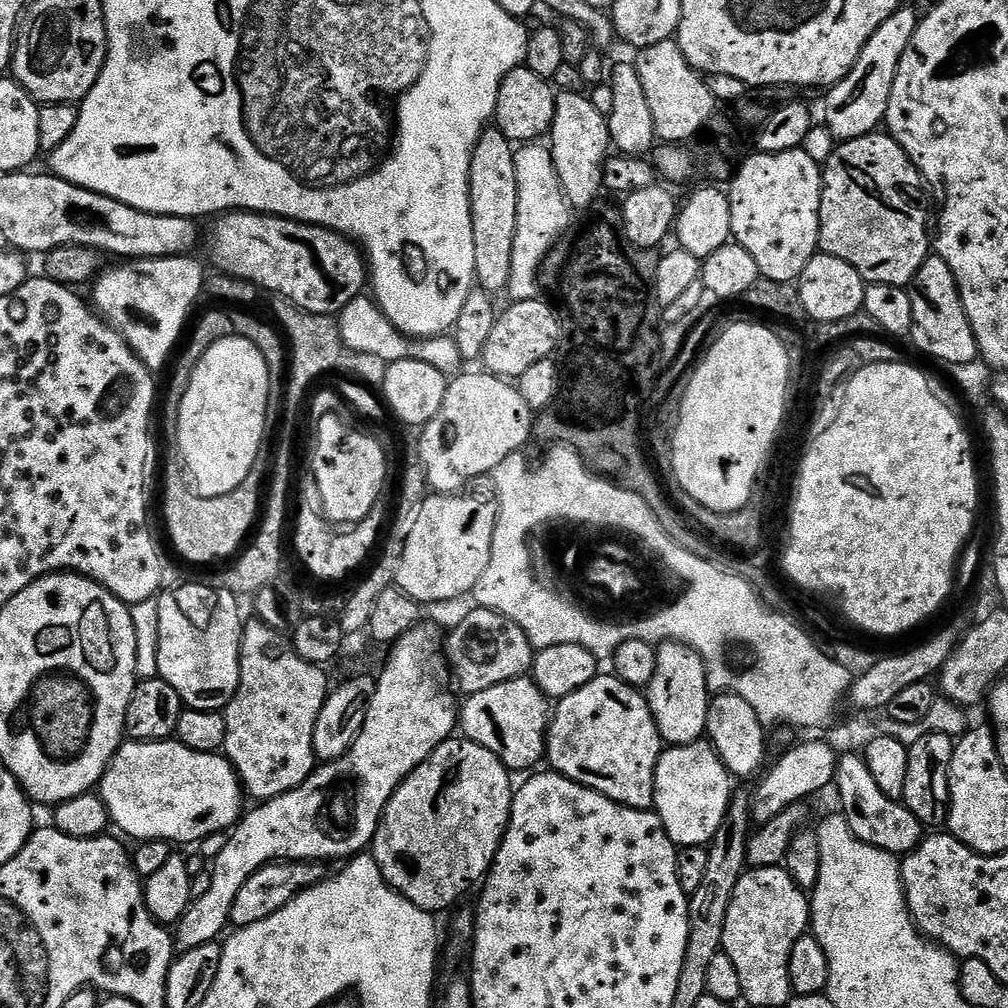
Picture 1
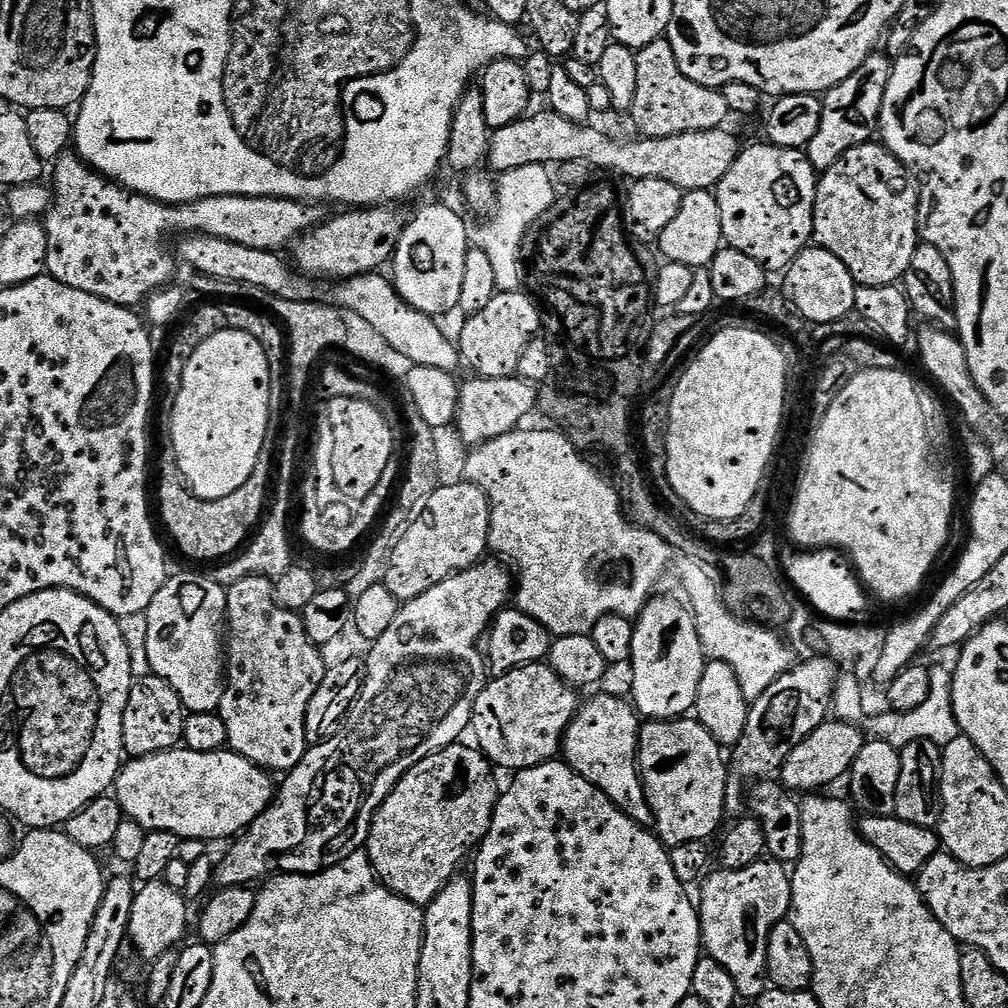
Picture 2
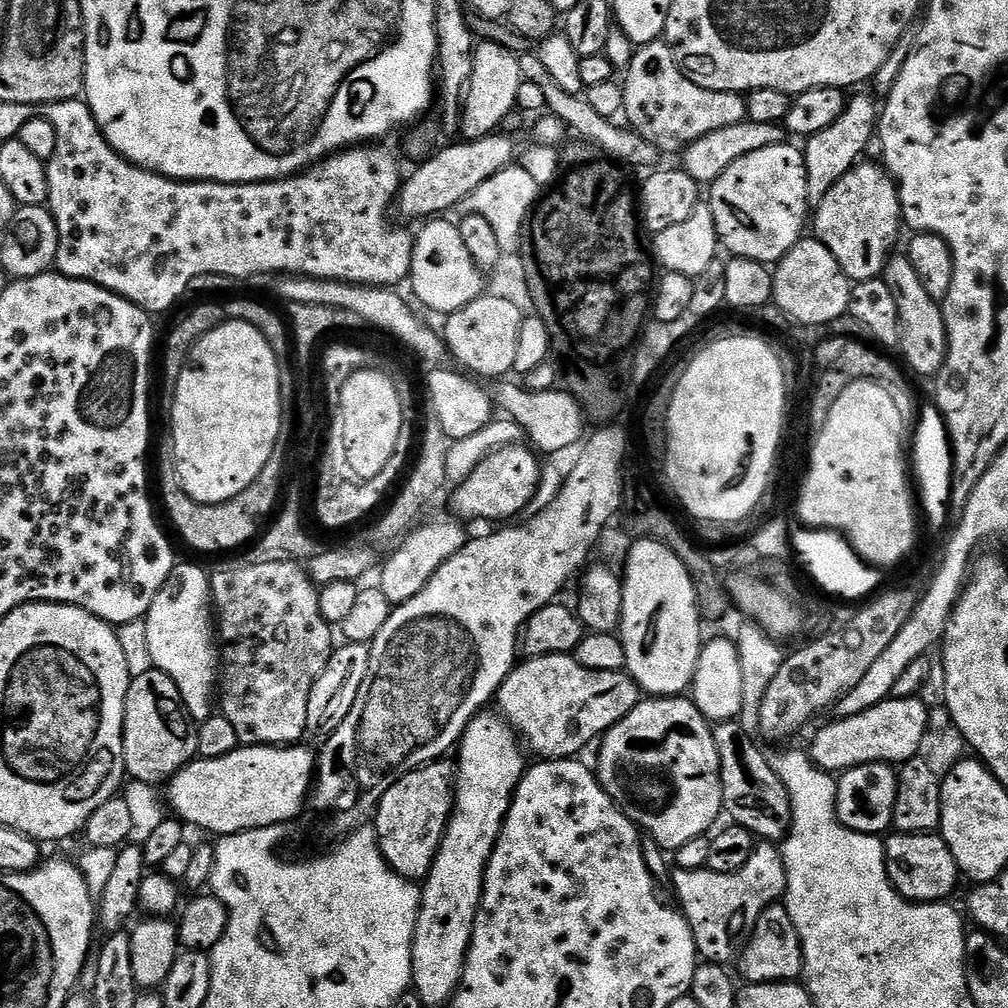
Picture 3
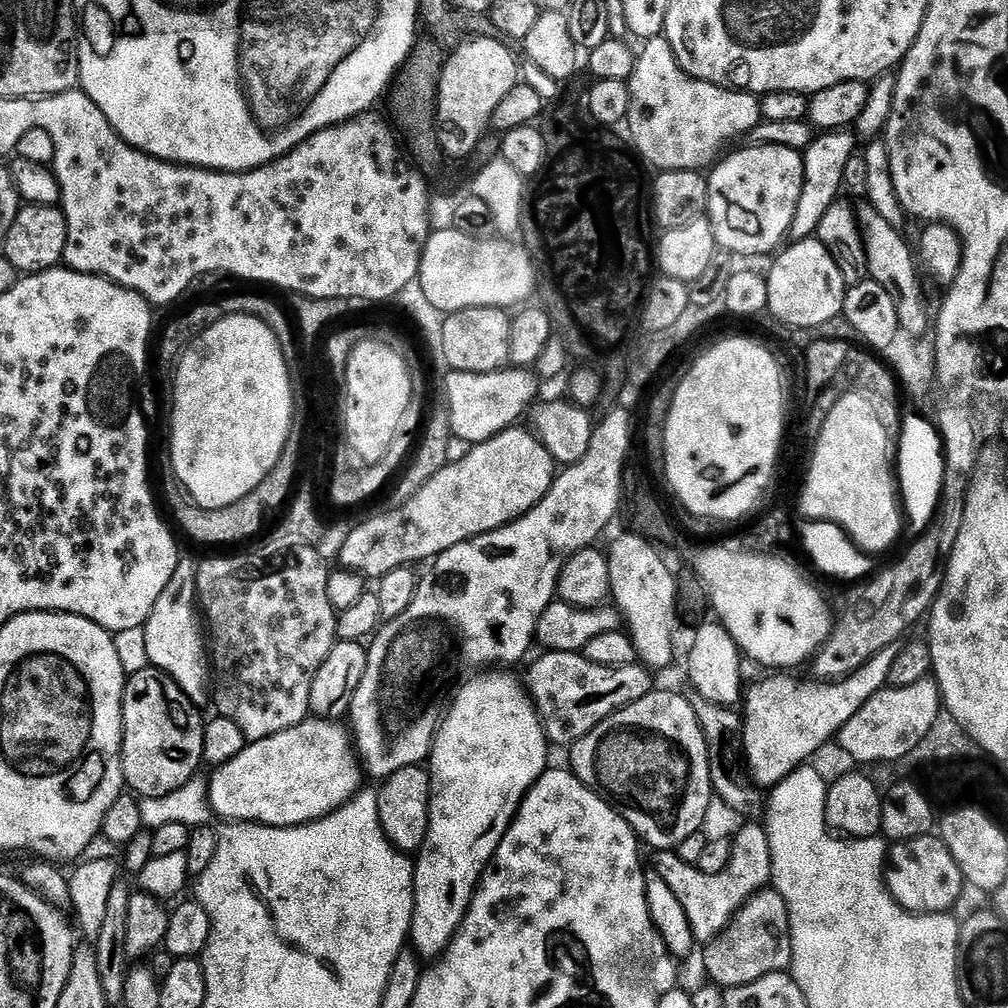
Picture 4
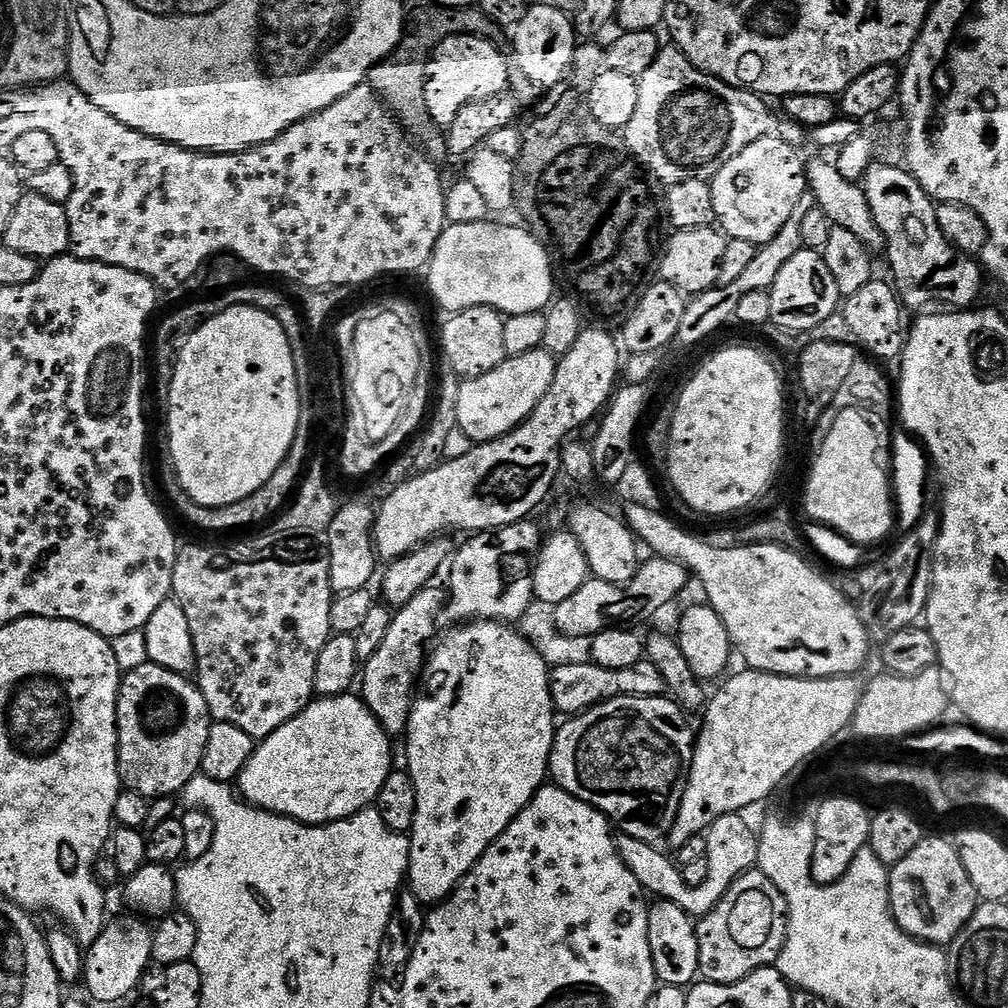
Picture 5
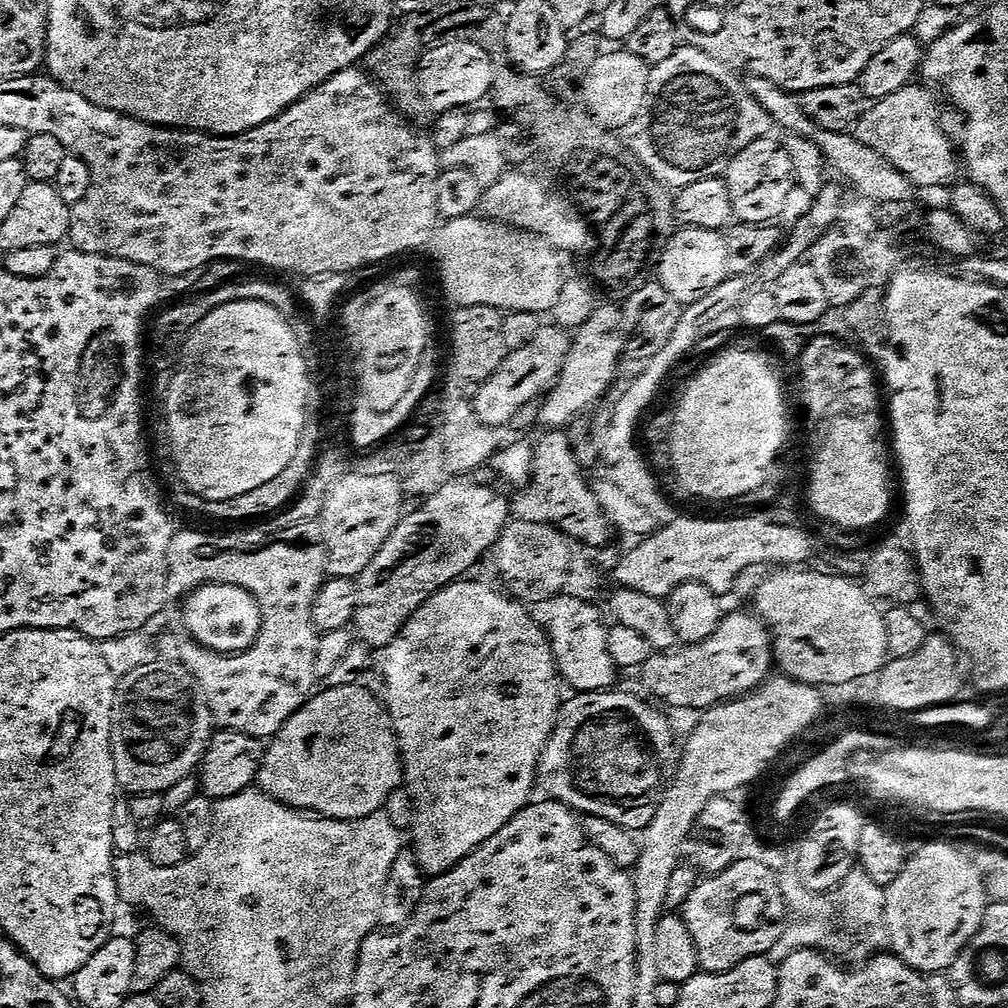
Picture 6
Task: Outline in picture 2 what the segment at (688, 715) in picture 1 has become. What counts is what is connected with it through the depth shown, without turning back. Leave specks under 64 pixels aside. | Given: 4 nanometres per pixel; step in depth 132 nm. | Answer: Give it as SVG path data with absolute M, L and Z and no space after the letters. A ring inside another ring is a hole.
M656 594L634 620L631 699L637 713L648 720L679 720L696 706L706 657L696 629L696 617L691 607L680 600Z

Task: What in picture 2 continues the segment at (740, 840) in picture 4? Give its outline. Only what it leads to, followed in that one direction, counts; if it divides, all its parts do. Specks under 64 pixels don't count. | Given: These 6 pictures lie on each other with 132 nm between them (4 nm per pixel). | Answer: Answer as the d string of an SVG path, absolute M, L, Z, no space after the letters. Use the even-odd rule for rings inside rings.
M765 858L754 862L754 866L746 866L746 870L713 871L703 881L700 890L698 911L703 951L718 962L722 962L722 966L726 966L730 978L734 978L734 986L738 986L741 1001L759 1001L760 995L770 984L768 979L770 934L774 930L774 926L785 920L792 911L792 877L789 869L774 859Z

